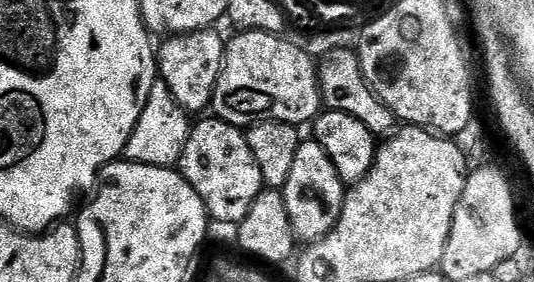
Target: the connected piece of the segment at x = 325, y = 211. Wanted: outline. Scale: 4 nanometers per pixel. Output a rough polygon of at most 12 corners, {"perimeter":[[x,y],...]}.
{"perimeter":[[300,142],[282,187],[296,240],[337,225],[345,184],[329,153]]}

